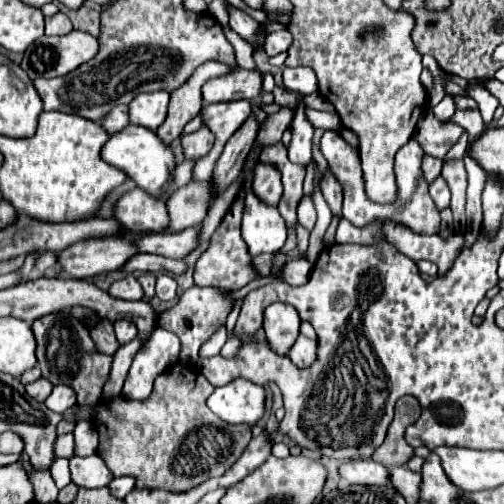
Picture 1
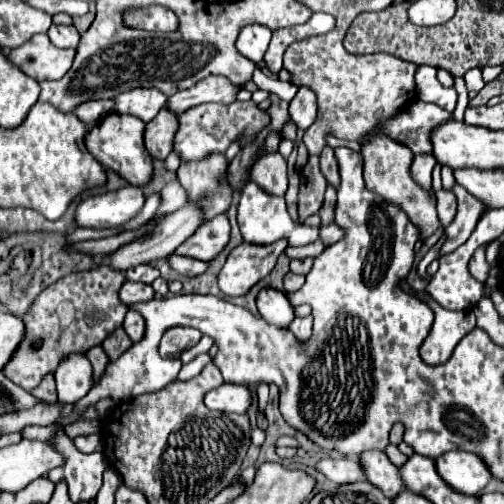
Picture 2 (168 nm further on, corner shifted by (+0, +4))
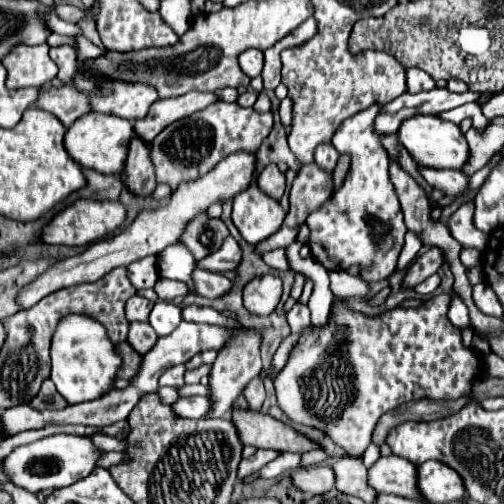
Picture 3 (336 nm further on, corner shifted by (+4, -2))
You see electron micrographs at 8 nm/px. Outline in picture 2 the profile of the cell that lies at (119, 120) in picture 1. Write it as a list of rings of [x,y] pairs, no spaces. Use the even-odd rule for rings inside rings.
[[[88,101],[86,105],[78,105],[74,113],[78,115],[80,121],[94,127],[102,117],[106,117],[112,111],[114,111],[114,101]]]

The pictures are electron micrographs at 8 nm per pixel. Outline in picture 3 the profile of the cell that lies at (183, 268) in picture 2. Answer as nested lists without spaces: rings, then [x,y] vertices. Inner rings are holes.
[[[196,269],[194,271],[194,283],[196,283],[196,289],[202,297],[208,297],[208,299],[218,299],[218,297],[224,297],[232,291],[234,283],[230,279],[226,279],[224,275],[218,275],[218,273],[210,273],[210,271],[204,271],[204,269]]]

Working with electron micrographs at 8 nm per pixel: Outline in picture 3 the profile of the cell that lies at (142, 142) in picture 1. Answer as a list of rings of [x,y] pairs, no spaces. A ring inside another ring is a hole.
[[[86,113],[82,119],[76,119],[64,135],[64,145],[68,155],[82,167],[94,169],[104,175],[120,175],[124,169],[128,143],[134,137],[134,127],[130,121],[114,117],[114,115],[98,115],[98,113]]]

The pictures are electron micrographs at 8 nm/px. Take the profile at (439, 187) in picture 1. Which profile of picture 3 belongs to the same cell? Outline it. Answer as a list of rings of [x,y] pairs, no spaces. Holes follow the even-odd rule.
[[[468,201],[468,203],[460,205],[460,209],[448,221],[450,233],[456,241],[460,241],[460,245],[474,247],[474,249],[482,251],[486,247],[488,235],[474,227],[472,217],[474,217],[474,201]]]

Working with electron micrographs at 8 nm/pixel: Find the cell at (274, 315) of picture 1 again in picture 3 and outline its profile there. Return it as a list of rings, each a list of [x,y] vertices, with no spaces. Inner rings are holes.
[[[260,275],[244,285],[244,307],[254,315],[270,315],[282,295],[282,279]]]

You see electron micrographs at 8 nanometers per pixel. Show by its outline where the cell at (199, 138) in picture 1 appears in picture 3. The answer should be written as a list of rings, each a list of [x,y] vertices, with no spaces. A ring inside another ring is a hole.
[[[198,215],[184,231],[180,241],[194,253],[196,261],[218,251],[222,241],[228,237],[228,229],[220,219],[208,219],[208,215]]]

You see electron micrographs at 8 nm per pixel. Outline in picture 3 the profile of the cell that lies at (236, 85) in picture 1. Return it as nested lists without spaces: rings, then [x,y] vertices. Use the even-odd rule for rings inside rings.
[[[196,91],[180,97],[170,97],[170,99],[156,99],[154,107],[150,107],[150,115],[146,115],[146,119],[134,121],[134,133],[144,143],[150,143],[170,123],[190,117],[192,113],[208,107],[214,101],[218,101],[216,95],[196,93]]]

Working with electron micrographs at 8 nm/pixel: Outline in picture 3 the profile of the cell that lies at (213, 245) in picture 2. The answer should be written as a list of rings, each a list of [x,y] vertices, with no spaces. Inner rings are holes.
[[[226,237],[226,241],[222,243],[222,247],[216,253],[212,253],[212,255],[204,257],[202,261],[198,261],[198,267],[222,273],[222,271],[234,271],[234,269],[238,269],[240,261],[242,261],[242,249],[240,249],[240,245],[232,237]]]

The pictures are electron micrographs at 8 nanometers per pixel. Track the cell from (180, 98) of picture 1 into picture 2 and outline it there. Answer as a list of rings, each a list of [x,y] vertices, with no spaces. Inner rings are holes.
[[[162,107],[162,113],[154,121],[146,123],[144,141],[154,159],[166,159],[174,145],[174,133],[178,131],[178,115],[168,107]]]

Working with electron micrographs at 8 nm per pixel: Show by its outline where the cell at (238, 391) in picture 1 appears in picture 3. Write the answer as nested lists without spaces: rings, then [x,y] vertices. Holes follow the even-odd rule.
[[[180,397],[172,403],[174,415],[182,419],[202,419],[210,409],[210,399],[206,397]]]

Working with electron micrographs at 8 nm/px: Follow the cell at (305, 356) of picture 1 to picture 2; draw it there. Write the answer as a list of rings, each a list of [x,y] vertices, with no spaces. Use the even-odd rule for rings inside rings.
[[[304,317],[304,319],[294,319],[290,325],[290,331],[298,337],[298,341],[306,341],[310,339],[312,333],[312,317]]]

